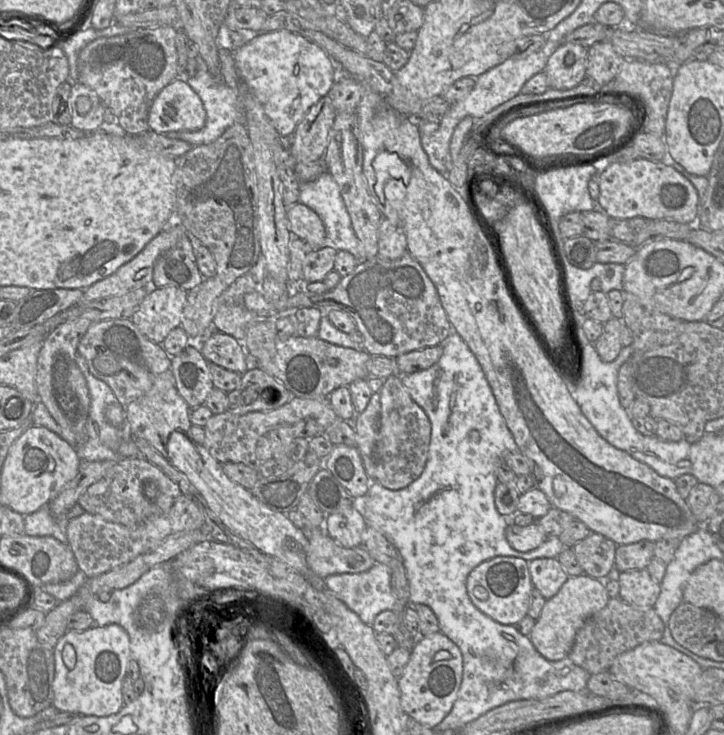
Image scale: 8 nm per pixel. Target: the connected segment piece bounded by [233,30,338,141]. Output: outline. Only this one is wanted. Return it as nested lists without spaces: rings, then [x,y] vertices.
[[[287,30],[258,34],[234,50],[233,59],[244,87],[262,104],[266,116],[285,141],[292,137],[297,124],[310,107],[329,93],[338,78],[337,65],[320,46]]]

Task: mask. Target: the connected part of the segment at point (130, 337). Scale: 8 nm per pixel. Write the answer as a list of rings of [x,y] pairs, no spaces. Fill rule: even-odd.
[[[131,319],[93,322],[80,340],[77,351],[86,360],[90,373],[111,388],[124,409],[151,388],[154,377],[171,370],[171,357],[162,345],[149,340]],[[99,354],[113,357],[120,365],[120,371],[114,375],[100,373],[93,364],[93,360],[99,357]]]

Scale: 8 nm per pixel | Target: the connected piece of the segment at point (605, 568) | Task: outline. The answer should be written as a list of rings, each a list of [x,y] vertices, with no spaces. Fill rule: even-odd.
[[[592,532],[576,543],[572,550],[584,574],[595,579],[606,579],[614,570],[617,546],[605,536]]]

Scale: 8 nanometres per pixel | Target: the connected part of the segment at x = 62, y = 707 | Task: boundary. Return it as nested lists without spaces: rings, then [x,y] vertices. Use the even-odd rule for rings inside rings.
[[[94,625],[84,631],[67,630],[56,643],[53,654],[52,706],[60,712],[106,717],[116,714],[124,706],[122,680],[131,660],[131,650],[129,636],[121,626]],[[67,643],[74,647],[76,653],[76,664],[73,669],[68,669],[62,658],[62,650]]]

